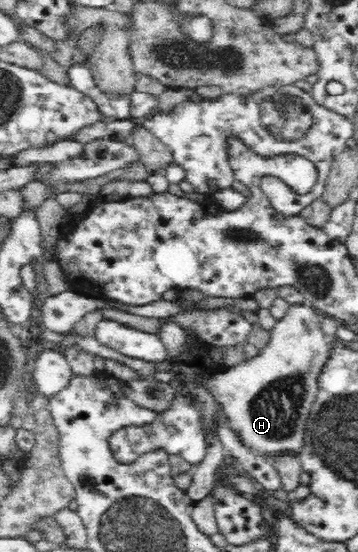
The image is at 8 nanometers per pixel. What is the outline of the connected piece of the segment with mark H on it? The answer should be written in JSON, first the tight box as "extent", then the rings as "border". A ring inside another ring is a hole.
{"extent":[194,304,333,458],"border":[[[304,304],[291,305],[286,315],[278,319],[270,330],[271,338],[256,358],[224,372],[216,372],[208,378],[198,376],[194,380],[194,384],[206,386],[214,394],[216,402],[222,403],[224,413],[228,415],[228,426],[239,436],[242,445],[252,449],[256,455],[269,458],[282,451],[298,453],[303,445],[306,421],[318,394],[318,378],[333,356],[331,339],[322,331],[322,322],[323,317],[314,308],[308,308]]]}

